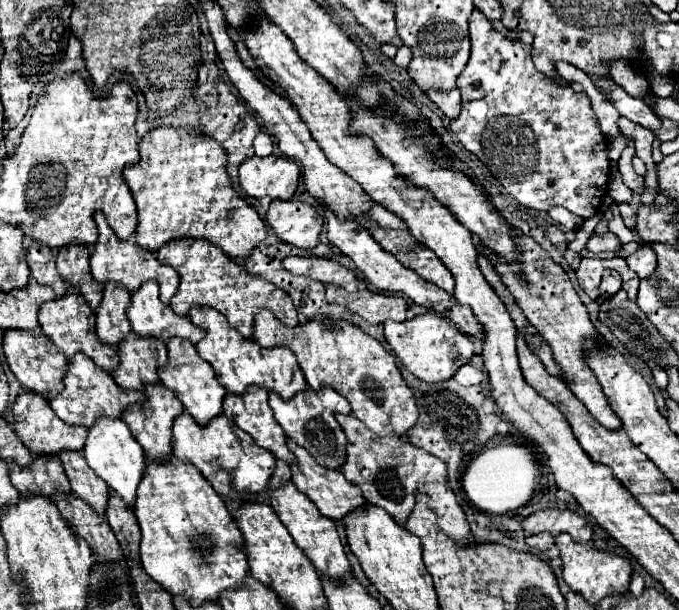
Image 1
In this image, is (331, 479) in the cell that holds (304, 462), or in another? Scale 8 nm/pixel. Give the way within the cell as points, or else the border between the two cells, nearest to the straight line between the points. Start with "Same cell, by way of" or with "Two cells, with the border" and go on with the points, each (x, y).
Same cell, by way of (318, 480)

